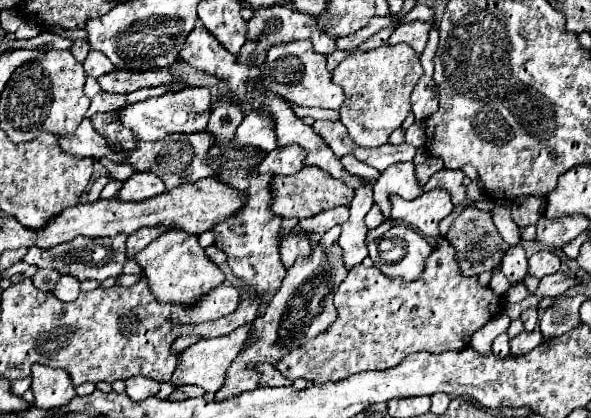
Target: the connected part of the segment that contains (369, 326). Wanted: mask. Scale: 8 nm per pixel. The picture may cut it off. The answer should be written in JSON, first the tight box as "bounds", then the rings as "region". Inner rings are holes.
{"bounds":[276,242,500,384],"region":[[[438,242],[436,250],[426,262],[424,274],[414,282],[402,282],[402,280],[390,280],[386,278],[376,266],[364,268],[362,264],[354,266],[344,284],[334,294],[334,306],[338,310],[338,318],[334,324],[328,326],[322,334],[318,334],[314,340],[302,344],[300,348],[292,350],[288,356],[284,356],[276,368],[286,376],[288,380],[306,378],[310,382],[322,384],[322,382],[338,382],[352,374],[366,372],[366,370],[386,370],[400,364],[408,354],[412,352],[448,352],[448,350],[462,350],[468,346],[470,336],[482,328],[488,320],[492,320],[500,312],[500,296],[492,294],[490,288],[484,288],[478,284],[476,276],[464,276],[460,272],[460,266],[456,264],[456,250],[446,244]]]}

